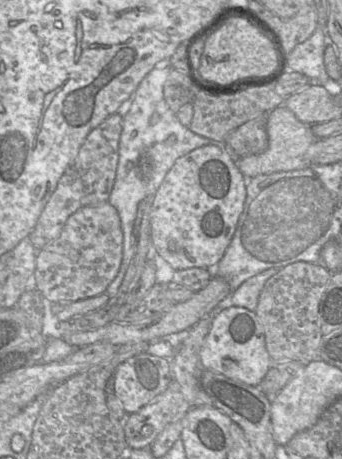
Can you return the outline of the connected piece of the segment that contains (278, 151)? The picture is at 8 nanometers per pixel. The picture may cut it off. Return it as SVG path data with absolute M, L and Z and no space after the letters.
M284 105L268 113L267 134L268 148L263 153L241 157L238 161L238 168L245 177L253 178L276 172L302 170L312 165L307 150L318 138L313 134L311 125L298 120Z

